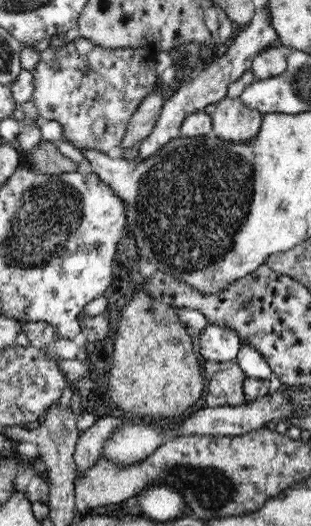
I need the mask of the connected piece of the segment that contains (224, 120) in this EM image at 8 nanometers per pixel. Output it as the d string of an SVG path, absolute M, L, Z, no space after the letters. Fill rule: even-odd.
M249 69L227 91L227 97L216 103L216 110L211 114L212 133L218 138L233 143L252 140L261 127L263 113L249 109L241 101L242 91L255 81Z

